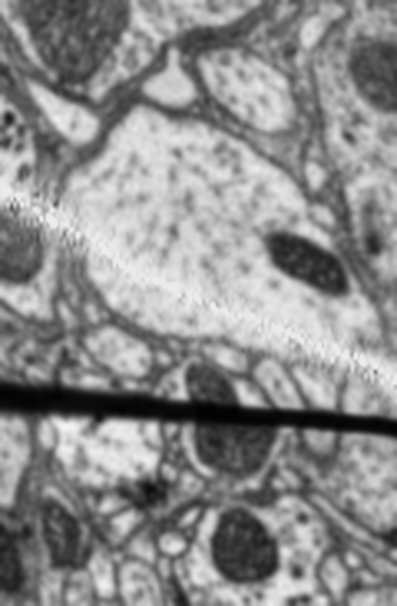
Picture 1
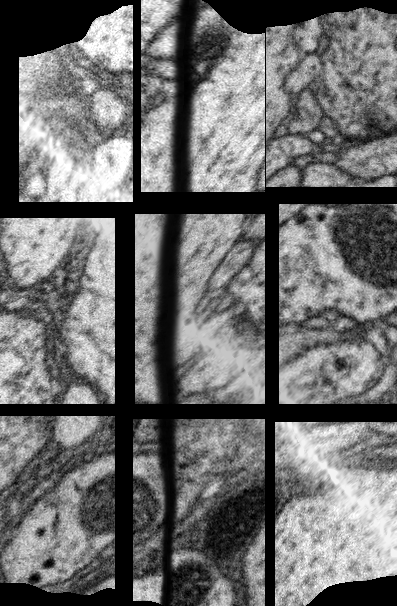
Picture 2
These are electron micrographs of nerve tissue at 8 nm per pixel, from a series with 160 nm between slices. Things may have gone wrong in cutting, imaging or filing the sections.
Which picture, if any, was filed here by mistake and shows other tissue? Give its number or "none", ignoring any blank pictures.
none

